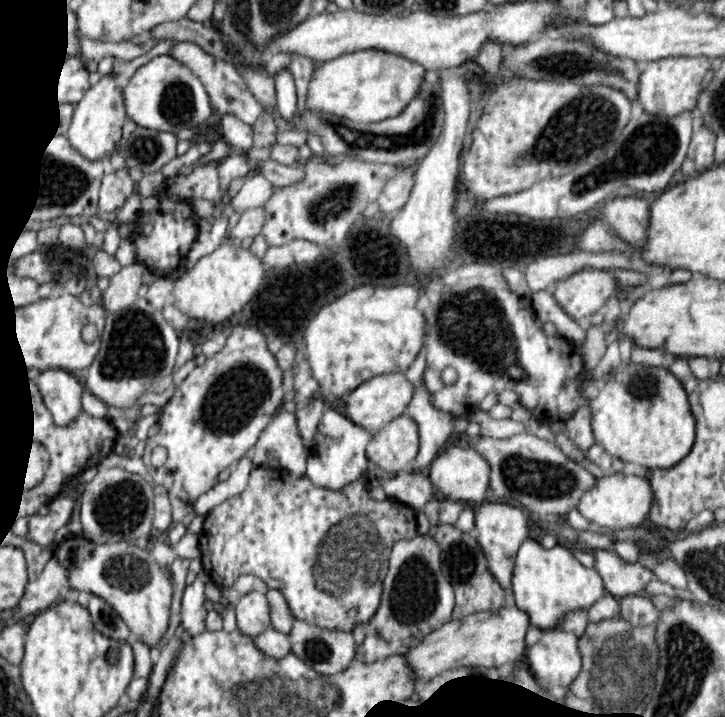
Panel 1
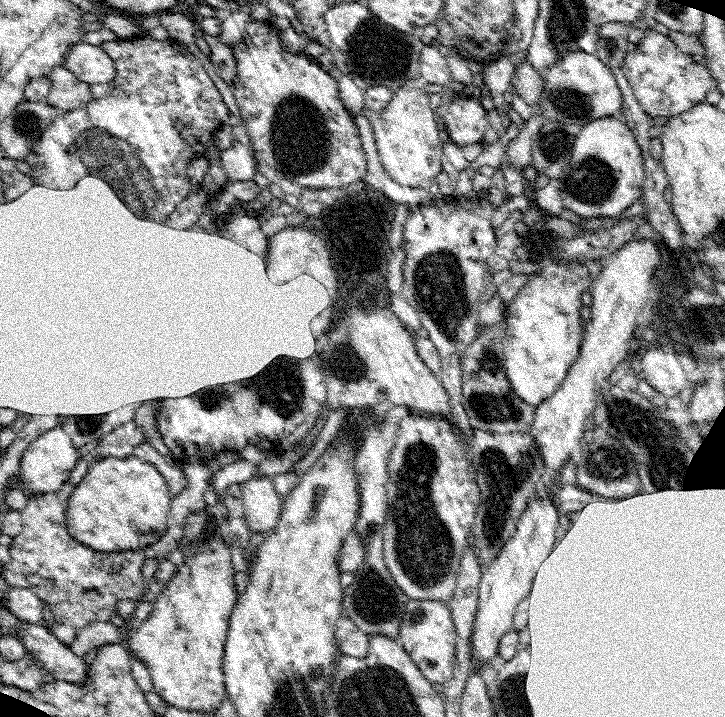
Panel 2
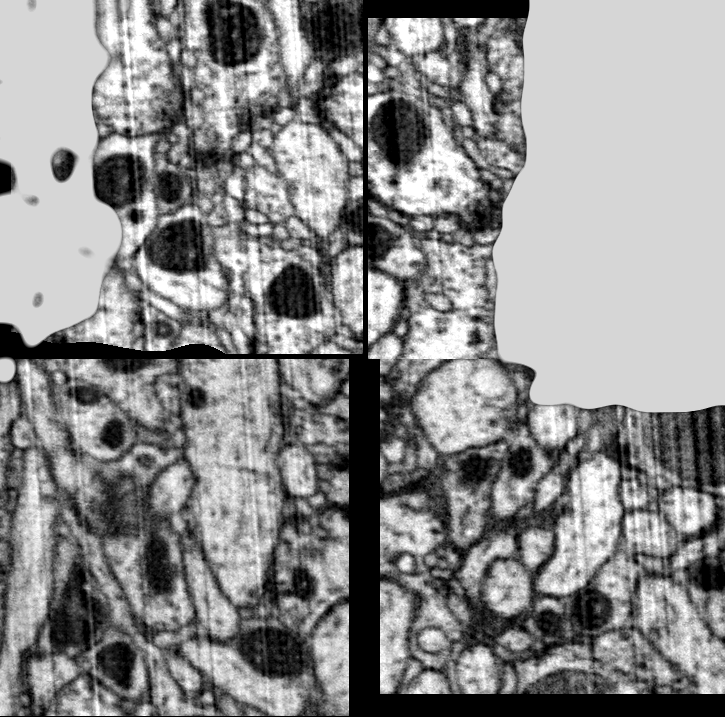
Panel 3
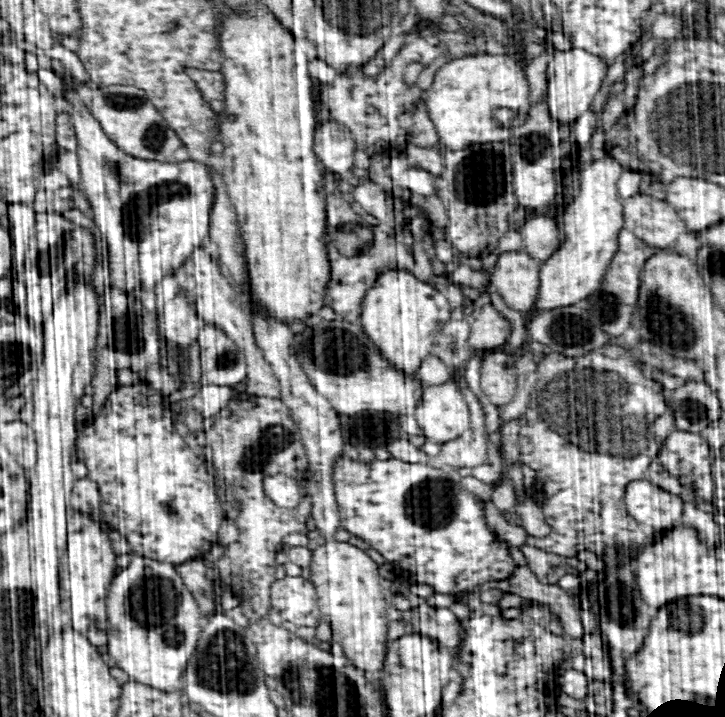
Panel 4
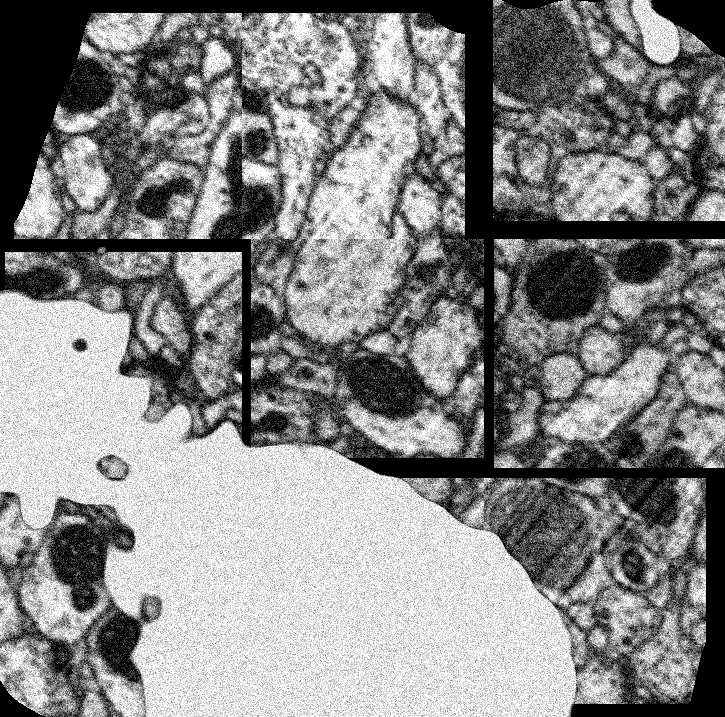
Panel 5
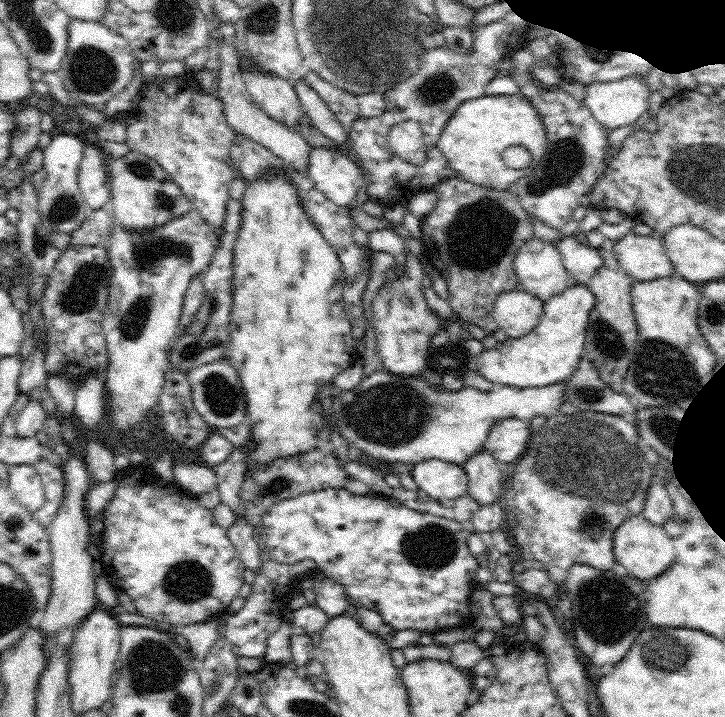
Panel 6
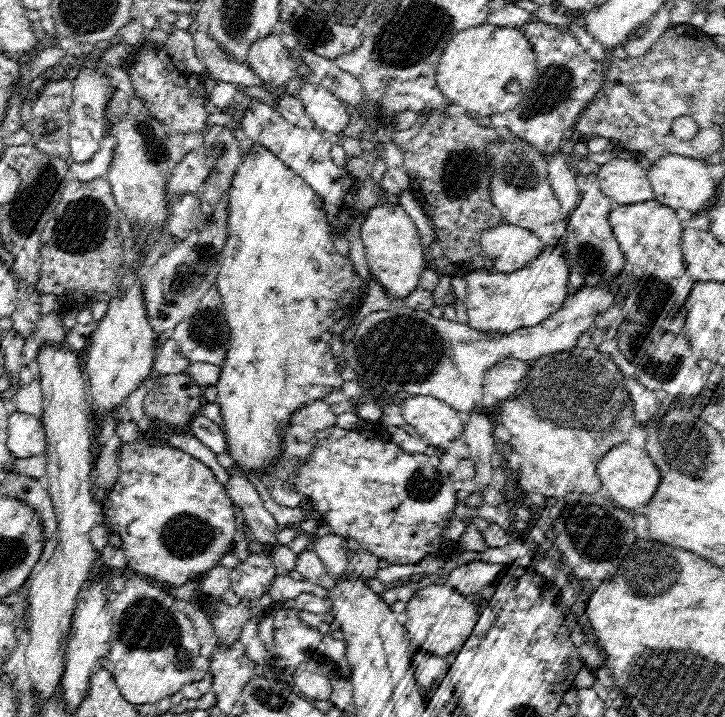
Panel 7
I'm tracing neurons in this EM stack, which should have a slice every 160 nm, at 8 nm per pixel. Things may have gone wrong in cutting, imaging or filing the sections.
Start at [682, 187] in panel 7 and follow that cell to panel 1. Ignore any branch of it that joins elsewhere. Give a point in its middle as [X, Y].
[555, 658]

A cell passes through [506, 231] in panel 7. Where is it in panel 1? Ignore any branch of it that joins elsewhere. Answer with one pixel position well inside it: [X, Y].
[462, 474]

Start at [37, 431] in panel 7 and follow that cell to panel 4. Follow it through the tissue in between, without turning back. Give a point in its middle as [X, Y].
[19, 439]

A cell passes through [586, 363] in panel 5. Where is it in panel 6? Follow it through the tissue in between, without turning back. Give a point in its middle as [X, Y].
[539, 266]

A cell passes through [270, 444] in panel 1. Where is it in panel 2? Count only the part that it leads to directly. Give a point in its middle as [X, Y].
[238, 162]

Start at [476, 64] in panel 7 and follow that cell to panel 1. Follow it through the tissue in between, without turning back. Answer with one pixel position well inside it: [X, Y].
[642, 417]

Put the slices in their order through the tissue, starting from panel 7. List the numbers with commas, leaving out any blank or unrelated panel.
7, 6, 5, 4, 3, 2, 1

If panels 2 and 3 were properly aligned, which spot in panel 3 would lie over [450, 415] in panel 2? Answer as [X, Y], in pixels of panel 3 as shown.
[149, 634]

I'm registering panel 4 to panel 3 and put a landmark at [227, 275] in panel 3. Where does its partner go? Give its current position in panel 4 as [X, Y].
[266, 691]

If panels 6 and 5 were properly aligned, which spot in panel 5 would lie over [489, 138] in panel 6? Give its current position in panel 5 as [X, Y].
[605, 186]

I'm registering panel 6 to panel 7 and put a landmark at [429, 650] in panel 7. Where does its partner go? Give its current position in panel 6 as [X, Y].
[430, 709]

